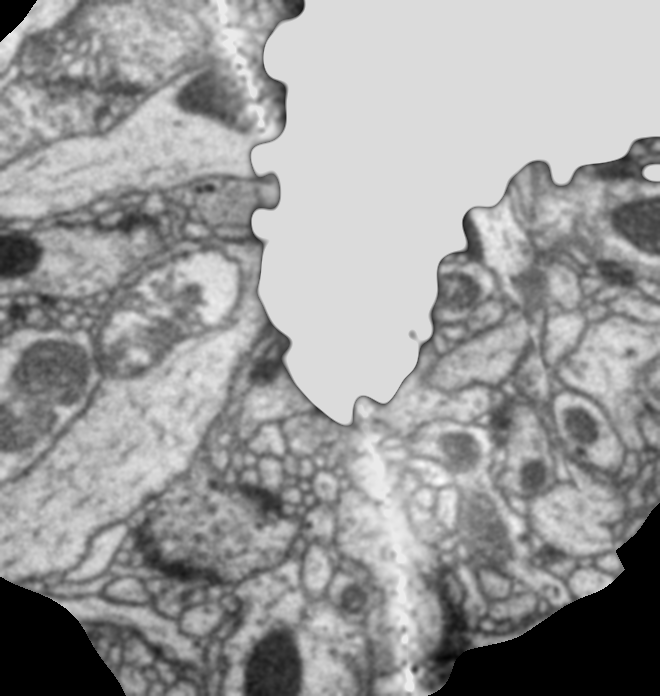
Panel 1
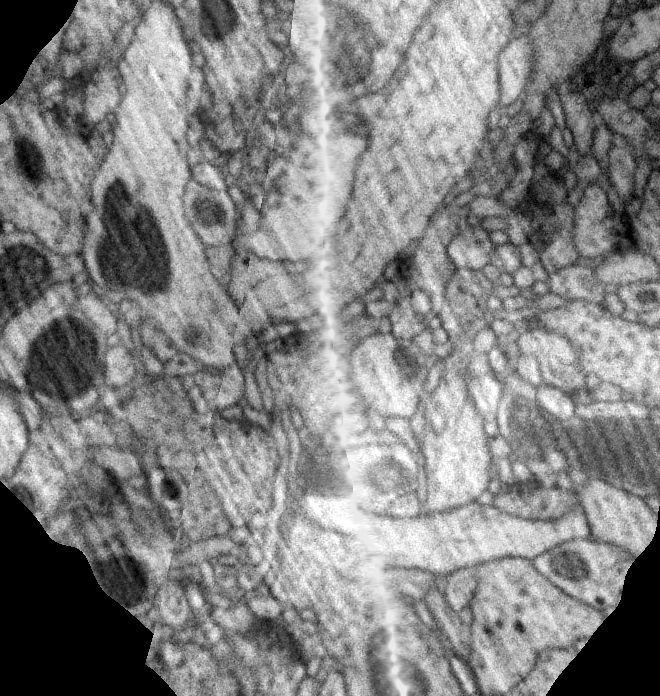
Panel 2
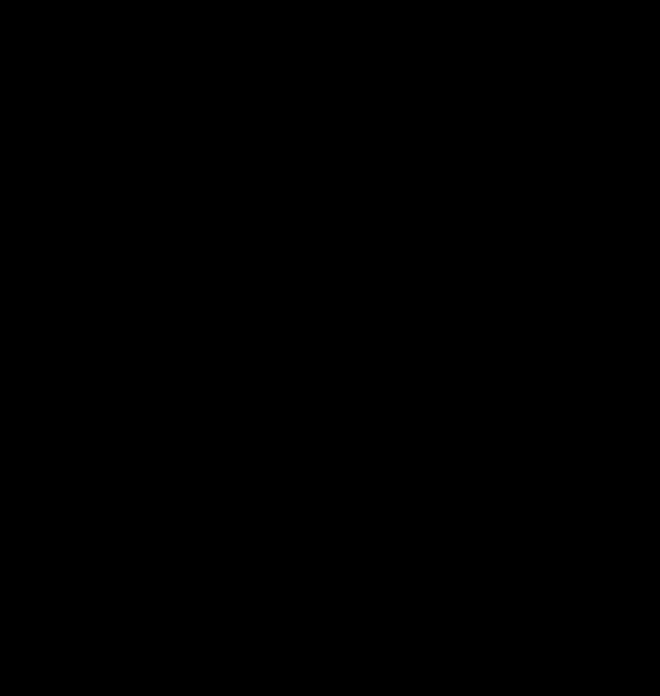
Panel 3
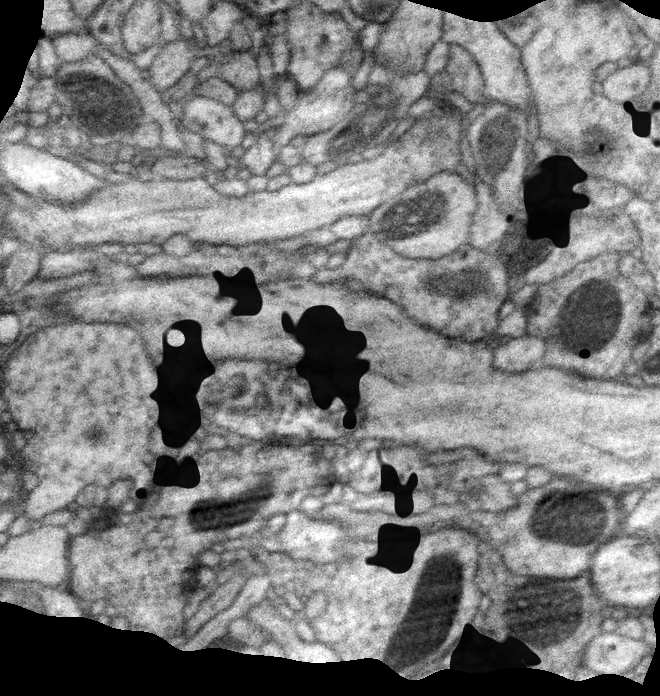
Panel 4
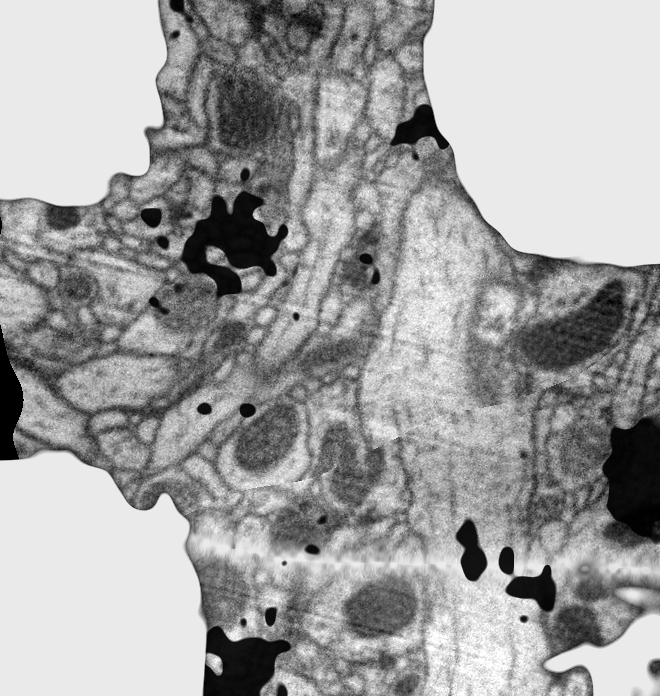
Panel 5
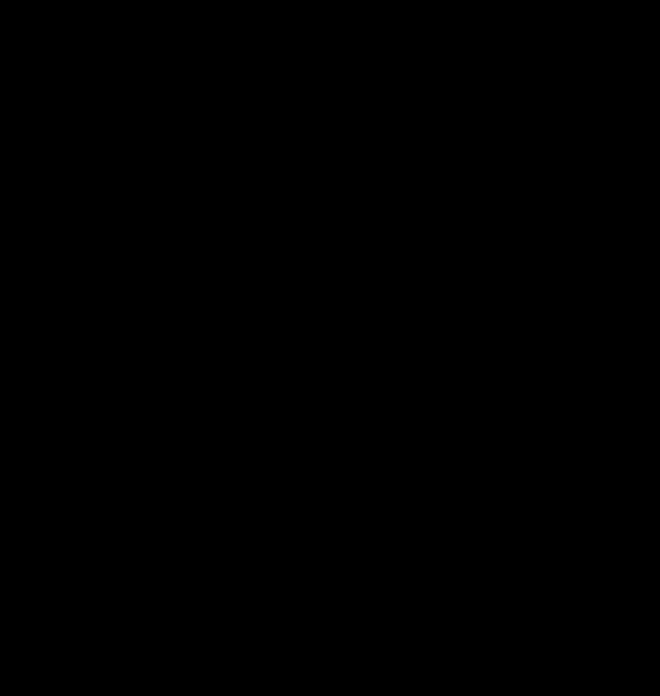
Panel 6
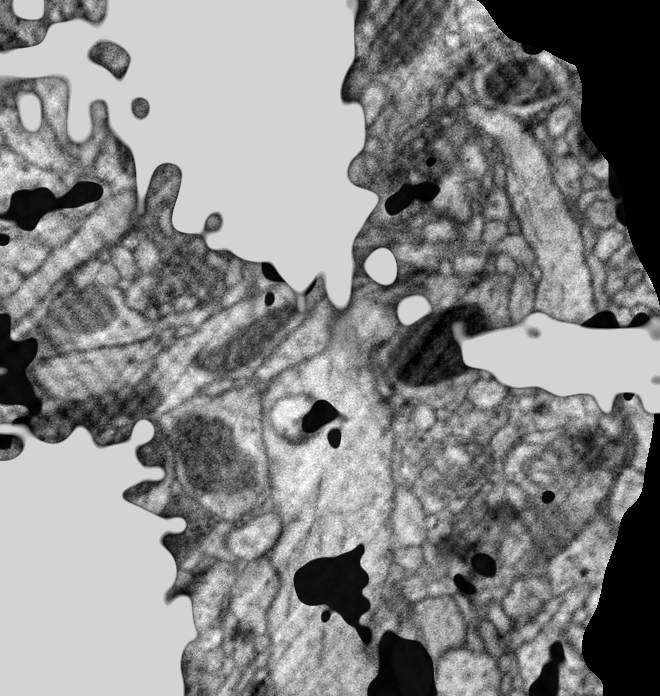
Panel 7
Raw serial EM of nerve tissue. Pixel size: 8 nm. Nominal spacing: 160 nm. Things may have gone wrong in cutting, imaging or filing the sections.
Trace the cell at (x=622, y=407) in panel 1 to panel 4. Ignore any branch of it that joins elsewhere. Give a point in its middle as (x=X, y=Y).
(x=580, y=30)

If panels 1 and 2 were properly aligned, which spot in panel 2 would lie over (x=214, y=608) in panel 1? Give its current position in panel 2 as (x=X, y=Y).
(x=606, y=164)

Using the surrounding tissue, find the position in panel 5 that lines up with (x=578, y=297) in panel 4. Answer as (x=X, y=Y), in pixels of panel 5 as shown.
(x=363, y=593)

